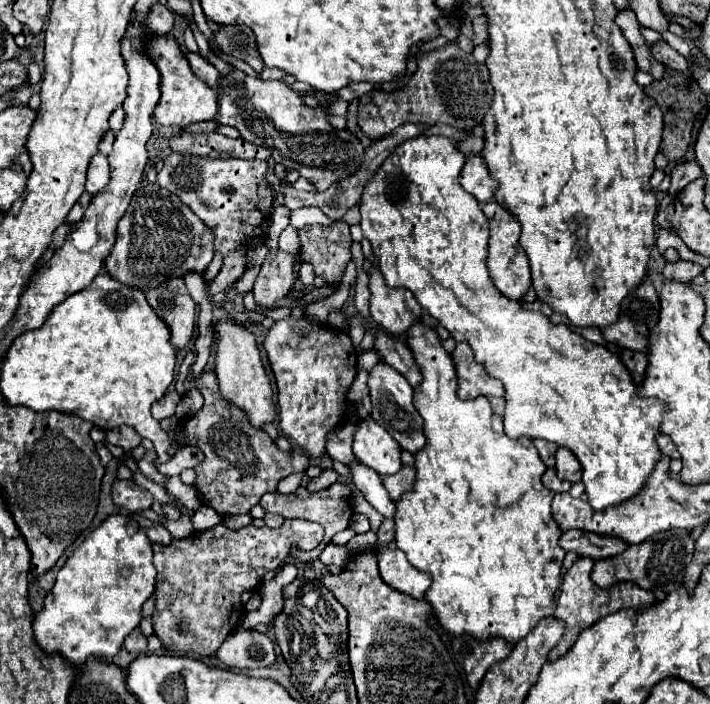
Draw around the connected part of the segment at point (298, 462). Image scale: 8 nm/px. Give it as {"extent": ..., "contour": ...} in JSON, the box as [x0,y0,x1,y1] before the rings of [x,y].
{"extent":[183,370,311,516],"contour":[[[207,370],[199,376],[197,388],[205,398],[203,408],[185,420],[183,434],[189,446],[201,448],[205,460],[195,468],[195,488],[199,490],[203,504],[211,504],[221,516],[247,514],[261,496],[273,492],[279,480],[295,472],[305,472],[311,464],[311,458],[301,448],[283,452],[277,444],[259,428],[249,424],[249,418],[241,408],[221,400],[217,388],[217,376],[213,370]]]}

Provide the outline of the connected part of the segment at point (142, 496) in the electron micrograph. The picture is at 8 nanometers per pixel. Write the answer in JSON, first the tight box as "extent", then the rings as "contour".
{"extent":[111,480,153,512],"contour":[[[115,480],[111,498],[117,506],[125,508],[127,512],[147,510],[151,508],[151,502],[153,502],[153,496],[147,490],[133,484],[133,480]]]}

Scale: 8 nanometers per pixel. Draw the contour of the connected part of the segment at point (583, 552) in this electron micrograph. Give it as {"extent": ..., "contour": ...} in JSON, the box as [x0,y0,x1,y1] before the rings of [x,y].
{"extent":[559,530,625,560],"contour":[[[567,530],[559,540],[565,552],[575,552],[579,556],[587,556],[593,560],[603,560],[607,556],[615,556],[625,550],[625,542],[585,530]]]}

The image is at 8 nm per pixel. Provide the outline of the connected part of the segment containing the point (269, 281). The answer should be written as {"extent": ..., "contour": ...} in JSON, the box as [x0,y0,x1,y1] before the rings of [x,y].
{"extent":[253,250,301,308],"contour":[[[277,250],[277,252],[267,252],[263,264],[261,264],[261,272],[255,280],[253,286],[253,294],[255,294],[255,302],[261,308],[269,308],[275,302],[279,302],[281,298],[285,298],[297,282],[297,274],[293,270],[293,266],[301,260],[301,250],[295,254]]]}

